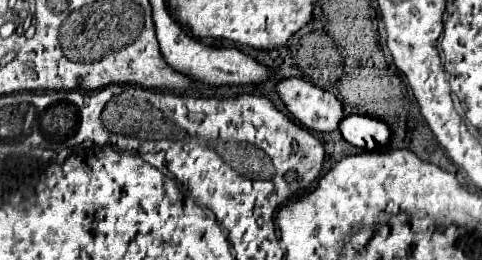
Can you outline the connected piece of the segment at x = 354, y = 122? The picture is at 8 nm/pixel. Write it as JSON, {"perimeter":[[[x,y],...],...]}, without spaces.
{"perimeter":[[[346,116],[342,118],[338,130],[346,142],[364,150],[376,150],[378,146],[384,148],[390,140],[390,128],[368,116]]]}

